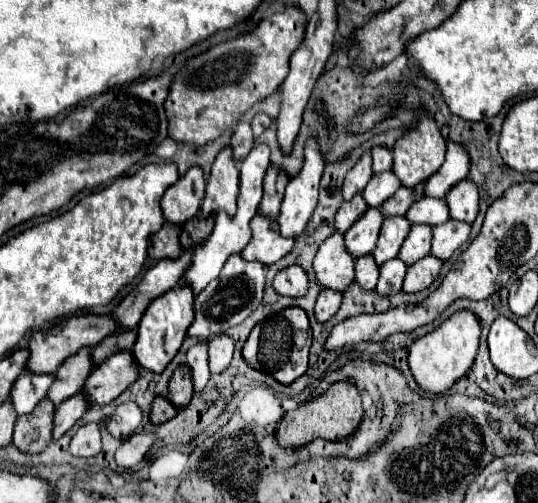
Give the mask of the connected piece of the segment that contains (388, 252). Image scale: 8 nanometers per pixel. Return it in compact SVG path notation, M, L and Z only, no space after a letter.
M389 217L383 221L383 227L379 231L379 241L373 251L373 259L377 265L383 265L385 261L397 257L409 229L411 225L409 221L405 221L405 217Z

